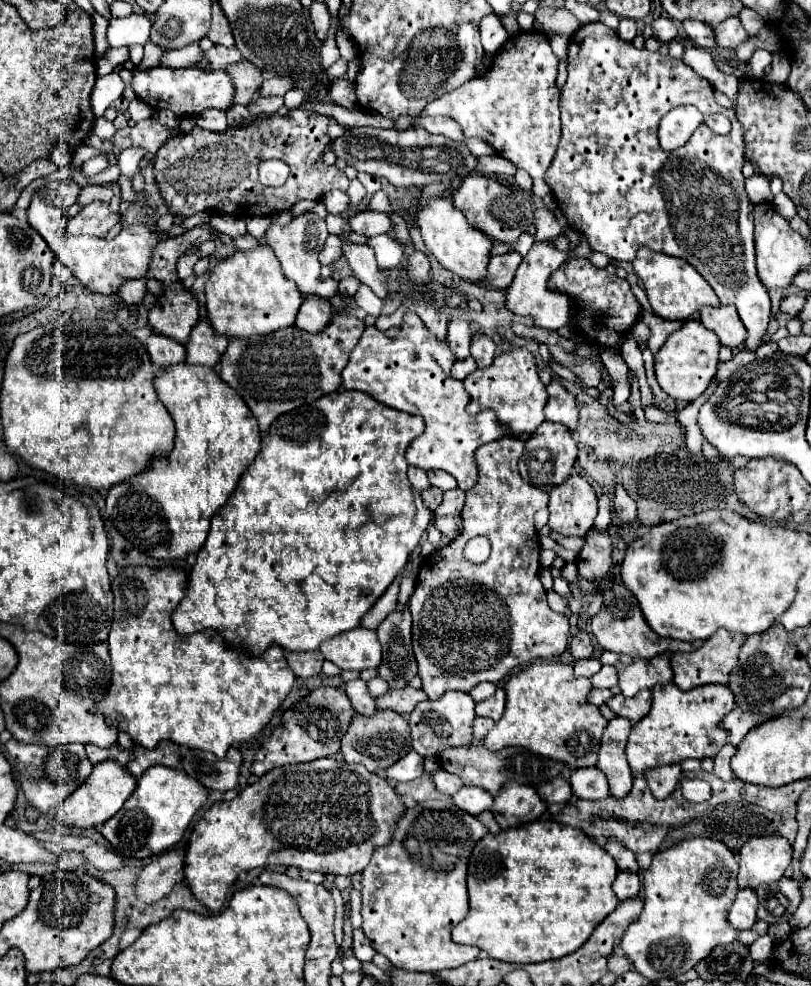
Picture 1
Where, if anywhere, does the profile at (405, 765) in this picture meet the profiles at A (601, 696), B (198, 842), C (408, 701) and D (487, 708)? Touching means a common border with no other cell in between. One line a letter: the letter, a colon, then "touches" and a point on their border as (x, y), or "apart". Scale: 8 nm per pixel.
A: apart
B: touches (388, 780)
C: apart
D: apart

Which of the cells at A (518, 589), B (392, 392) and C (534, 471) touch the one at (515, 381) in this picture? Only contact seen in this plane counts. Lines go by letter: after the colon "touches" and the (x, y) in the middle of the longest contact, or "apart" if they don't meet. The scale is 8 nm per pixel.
A: touches (514, 437)
B: touches (483, 410)
C: touches (536, 429)

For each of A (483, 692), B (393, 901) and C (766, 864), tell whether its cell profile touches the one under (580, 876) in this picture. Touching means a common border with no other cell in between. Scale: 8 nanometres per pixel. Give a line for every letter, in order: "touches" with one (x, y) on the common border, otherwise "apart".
A: apart
B: touches (468, 901)
C: apart

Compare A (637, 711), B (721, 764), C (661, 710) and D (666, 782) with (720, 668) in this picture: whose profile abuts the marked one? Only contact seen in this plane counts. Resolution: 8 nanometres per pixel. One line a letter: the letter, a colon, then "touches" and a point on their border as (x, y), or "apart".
A: apart
B: apart
C: touches (697, 686)
D: apart

